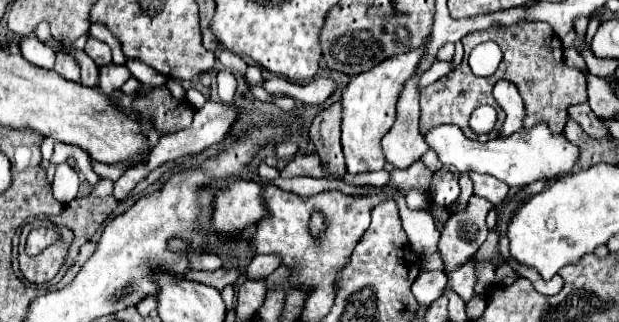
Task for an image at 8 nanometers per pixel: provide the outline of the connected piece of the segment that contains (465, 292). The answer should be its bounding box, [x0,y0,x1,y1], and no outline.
[447,263,476,301]

